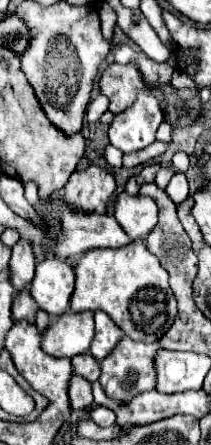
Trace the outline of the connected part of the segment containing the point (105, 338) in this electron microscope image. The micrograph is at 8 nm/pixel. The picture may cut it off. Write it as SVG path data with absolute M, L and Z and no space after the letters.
M97 312L95 314L95 338L93 338L91 354L97 360L107 358L123 336L125 336L123 330L117 328L117 324L105 312Z

